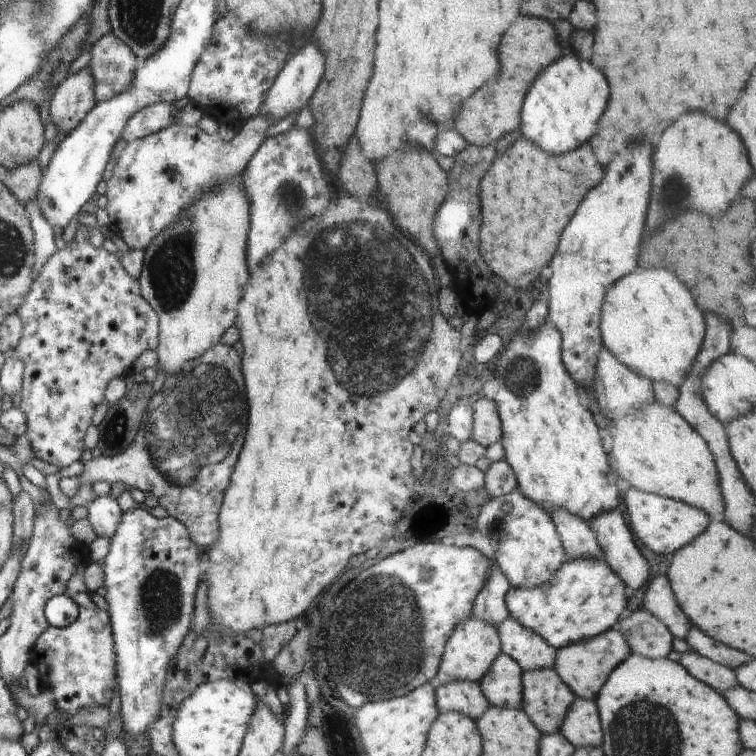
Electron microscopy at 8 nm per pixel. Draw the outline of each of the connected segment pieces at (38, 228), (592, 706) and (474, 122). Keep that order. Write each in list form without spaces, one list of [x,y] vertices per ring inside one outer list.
[[[38,199],[30,200],[25,204],[25,209],[33,230],[35,244],[33,278],[35,279],[38,278],[44,262],[56,252],[58,247],[54,229],[46,222],[42,210],[38,210]]]
[[[574,699],[560,726],[563,737],[575,748],[602,746],[603,732],[595,699]]]
[[[530,15],[518,16],[500,42],[498,78],[486,82],[464,102],[460,114],[454,120],[454,129],[468,143],[479,147],[495,146],[502,136],[521,126],[520,113],[524,97],[541,70],[566,53],[558,45],[553,23]]]

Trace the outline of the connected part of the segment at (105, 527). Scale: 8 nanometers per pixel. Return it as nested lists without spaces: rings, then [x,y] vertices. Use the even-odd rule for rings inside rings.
[[[96,496],[88,504],[88,520],[97,536],[112,538],[120,524],[121,510],[114,496]]]

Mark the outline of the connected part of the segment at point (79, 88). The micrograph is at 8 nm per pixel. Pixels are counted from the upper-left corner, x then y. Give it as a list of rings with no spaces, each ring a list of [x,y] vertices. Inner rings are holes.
[[[90,68],[66,77],[53,92],[49,113],[58,134],[70,134],[96,104]]]

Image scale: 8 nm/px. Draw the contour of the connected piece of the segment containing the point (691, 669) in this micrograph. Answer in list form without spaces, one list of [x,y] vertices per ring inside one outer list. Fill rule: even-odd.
[[[696,651],[683,652],[679,663],[694,678],[711,686],[721,695],[726,694],[726,690],[729,688],[739,685],[734,670],[712,662],[712,660],[708,660],[705,656],[700,656]]]

